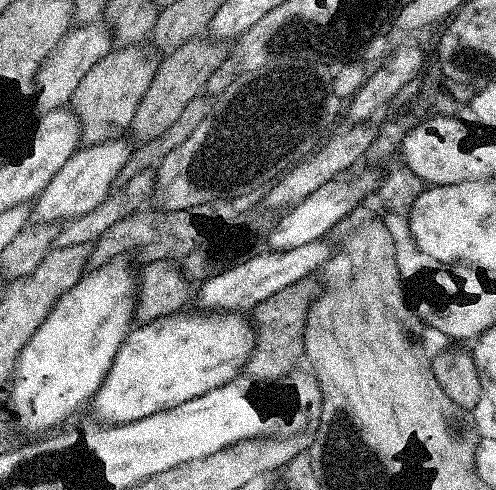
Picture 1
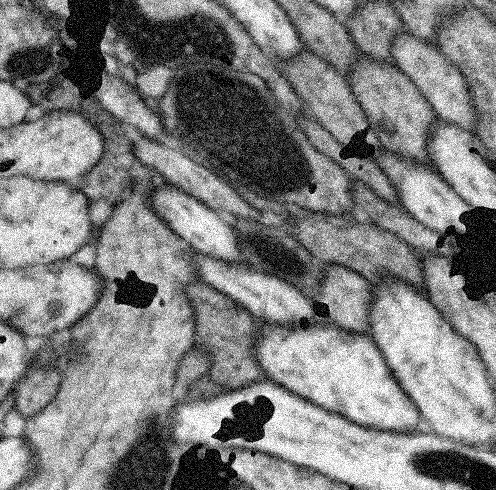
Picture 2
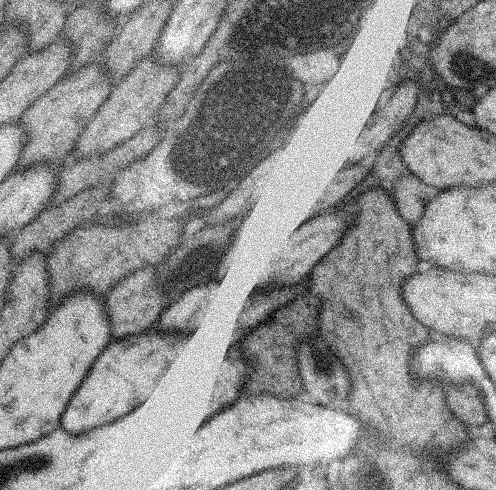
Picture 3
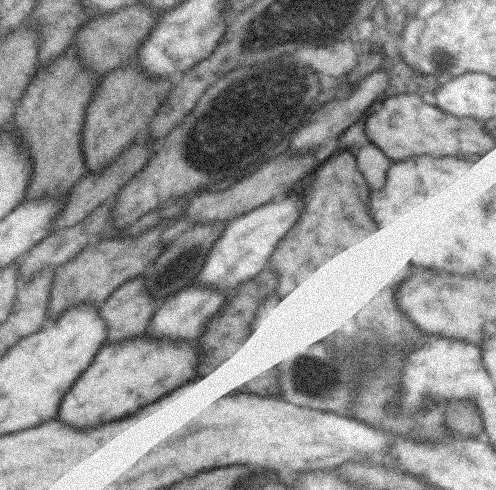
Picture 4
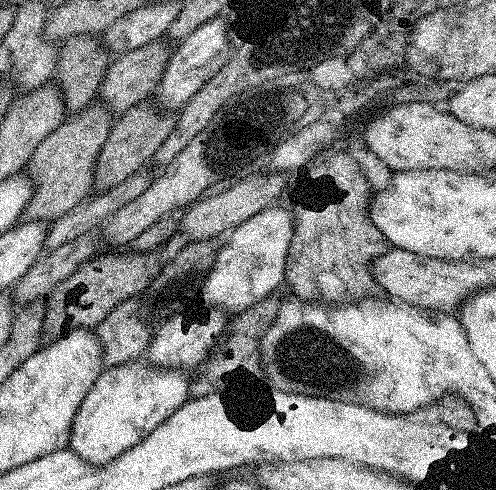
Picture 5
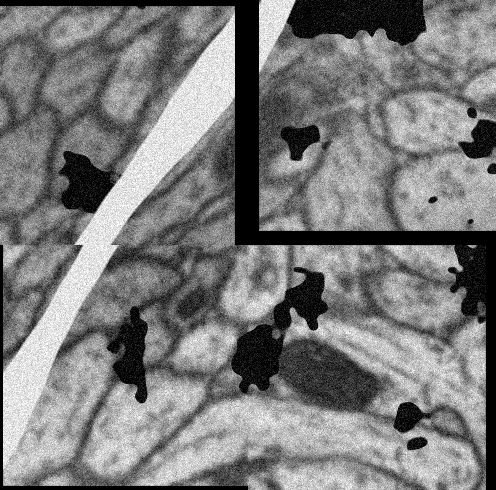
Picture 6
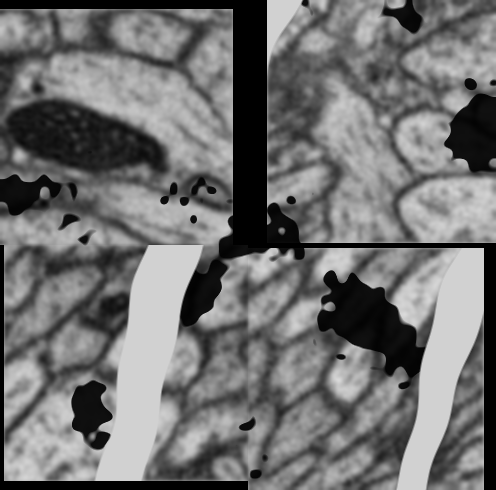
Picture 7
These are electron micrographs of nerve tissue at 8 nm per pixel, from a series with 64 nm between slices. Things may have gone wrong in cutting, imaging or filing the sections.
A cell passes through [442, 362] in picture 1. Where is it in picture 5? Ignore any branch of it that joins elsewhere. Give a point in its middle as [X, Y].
[454, 410]

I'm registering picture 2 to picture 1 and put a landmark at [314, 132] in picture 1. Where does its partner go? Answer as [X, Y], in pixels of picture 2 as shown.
[181, 132]

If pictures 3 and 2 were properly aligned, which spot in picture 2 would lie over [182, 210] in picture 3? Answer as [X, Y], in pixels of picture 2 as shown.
[302, 216]

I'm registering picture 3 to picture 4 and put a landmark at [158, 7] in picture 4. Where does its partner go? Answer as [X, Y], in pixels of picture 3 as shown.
[160, 9]

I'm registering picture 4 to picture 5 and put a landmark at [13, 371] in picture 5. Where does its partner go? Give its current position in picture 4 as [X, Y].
[5, 355]

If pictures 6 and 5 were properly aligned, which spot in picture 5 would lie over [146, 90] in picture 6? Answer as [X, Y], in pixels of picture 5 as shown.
[184, 94]

